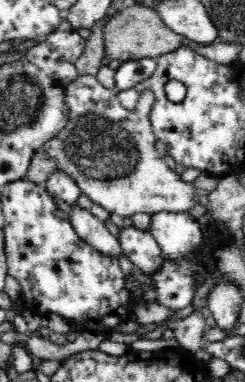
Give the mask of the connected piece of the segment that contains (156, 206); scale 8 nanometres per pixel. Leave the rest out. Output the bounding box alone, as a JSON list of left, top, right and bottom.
[46,75,199,217]

